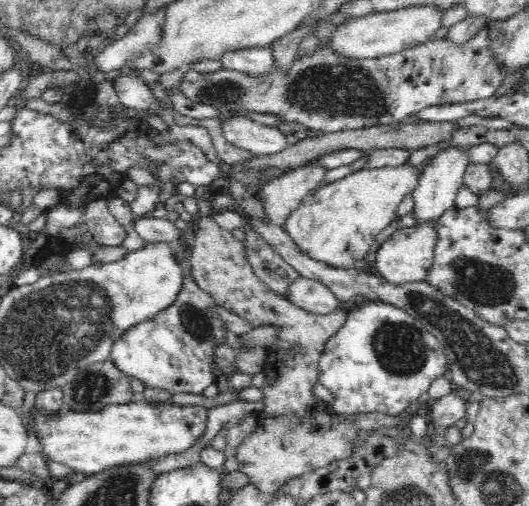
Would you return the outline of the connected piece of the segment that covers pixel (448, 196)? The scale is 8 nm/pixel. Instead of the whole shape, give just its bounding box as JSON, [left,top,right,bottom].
[412,146,470,224]

